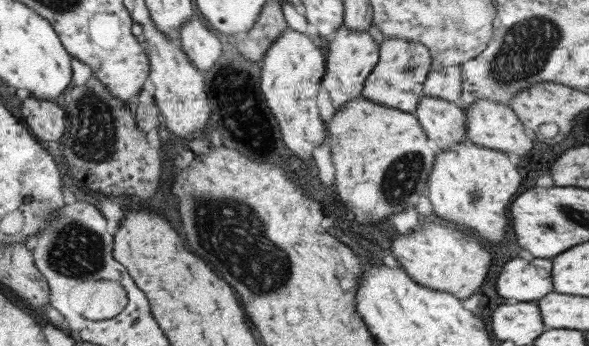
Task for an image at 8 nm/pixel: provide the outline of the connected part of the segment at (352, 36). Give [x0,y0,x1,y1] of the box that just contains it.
[320,24,378,109]

